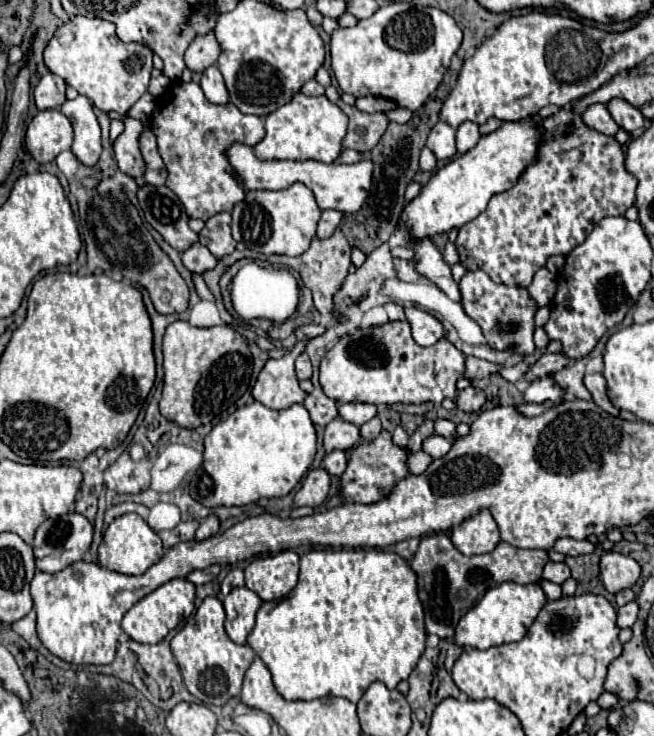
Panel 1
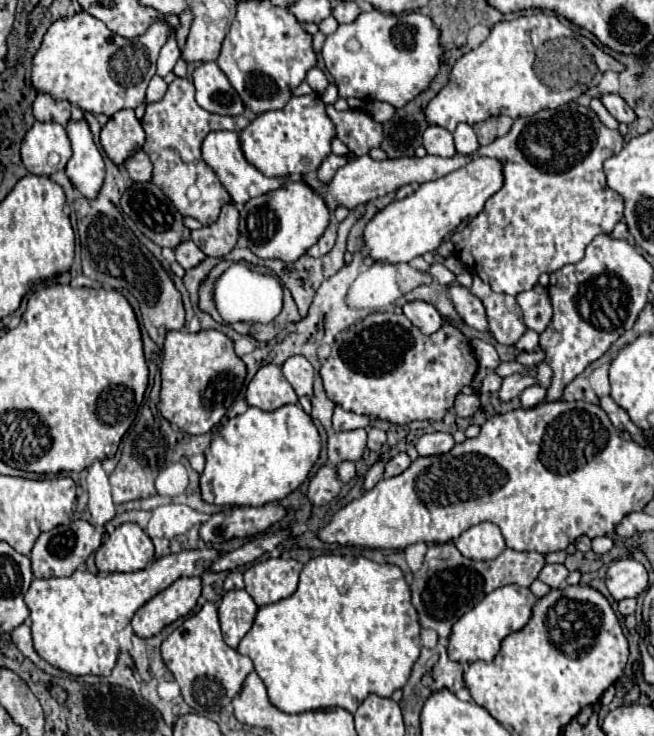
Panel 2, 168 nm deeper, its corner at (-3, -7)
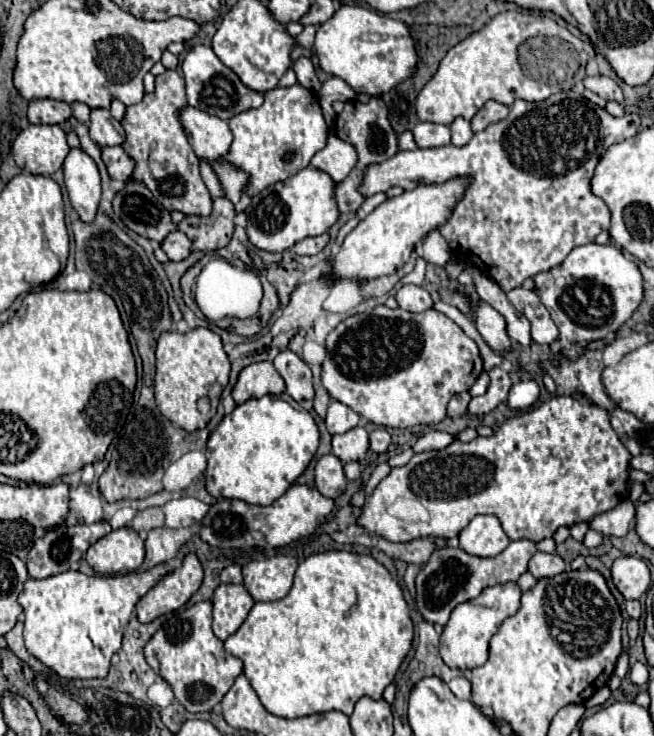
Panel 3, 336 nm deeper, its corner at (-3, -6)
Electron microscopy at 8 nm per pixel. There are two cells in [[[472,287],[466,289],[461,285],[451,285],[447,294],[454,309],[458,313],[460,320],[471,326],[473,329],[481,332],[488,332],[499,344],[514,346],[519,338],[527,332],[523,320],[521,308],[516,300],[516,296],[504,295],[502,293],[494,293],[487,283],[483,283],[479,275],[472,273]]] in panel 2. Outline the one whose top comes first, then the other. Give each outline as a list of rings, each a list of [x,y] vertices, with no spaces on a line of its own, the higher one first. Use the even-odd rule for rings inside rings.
[[[472,273],[471,293],[483,303],[487,312],[489,333],[499,344],[514,346],[527,332],[516,296],[494,293],[479,275]]]
[[[458,284],[451,285],[447,294],[461,321],[477,331],[489,333],[485,306],[476,295],[471,293],[470,289]]]

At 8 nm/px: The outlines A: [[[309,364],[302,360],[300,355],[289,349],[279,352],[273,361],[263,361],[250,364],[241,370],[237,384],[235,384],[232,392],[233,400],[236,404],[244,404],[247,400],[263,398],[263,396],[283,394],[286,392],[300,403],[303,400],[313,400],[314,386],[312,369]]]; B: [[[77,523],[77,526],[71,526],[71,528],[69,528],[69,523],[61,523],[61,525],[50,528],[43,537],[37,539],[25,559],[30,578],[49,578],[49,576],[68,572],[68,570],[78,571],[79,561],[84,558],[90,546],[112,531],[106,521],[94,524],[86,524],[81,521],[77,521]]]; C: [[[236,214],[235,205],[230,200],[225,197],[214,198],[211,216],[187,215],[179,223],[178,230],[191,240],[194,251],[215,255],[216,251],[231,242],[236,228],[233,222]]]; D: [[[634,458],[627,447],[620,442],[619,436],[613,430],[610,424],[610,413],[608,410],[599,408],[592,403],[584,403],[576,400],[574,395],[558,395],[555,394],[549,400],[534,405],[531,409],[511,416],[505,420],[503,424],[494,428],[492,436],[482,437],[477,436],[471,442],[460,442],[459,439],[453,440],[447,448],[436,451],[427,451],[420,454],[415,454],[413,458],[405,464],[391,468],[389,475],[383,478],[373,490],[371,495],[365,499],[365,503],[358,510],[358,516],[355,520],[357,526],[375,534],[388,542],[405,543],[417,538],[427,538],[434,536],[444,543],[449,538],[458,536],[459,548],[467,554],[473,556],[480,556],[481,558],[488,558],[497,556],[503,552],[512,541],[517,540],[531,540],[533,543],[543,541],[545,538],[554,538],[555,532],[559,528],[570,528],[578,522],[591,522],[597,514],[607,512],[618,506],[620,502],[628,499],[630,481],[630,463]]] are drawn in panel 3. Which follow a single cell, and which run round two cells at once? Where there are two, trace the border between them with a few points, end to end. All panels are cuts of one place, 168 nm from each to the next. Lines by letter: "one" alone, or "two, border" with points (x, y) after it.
A: two, border (272, 361), (285, 384), (286, 391)
B: one
C: one
D: two, border (458, 535), (478, 514), (492, 514), (500, 522), (502, 530), (511, 541)

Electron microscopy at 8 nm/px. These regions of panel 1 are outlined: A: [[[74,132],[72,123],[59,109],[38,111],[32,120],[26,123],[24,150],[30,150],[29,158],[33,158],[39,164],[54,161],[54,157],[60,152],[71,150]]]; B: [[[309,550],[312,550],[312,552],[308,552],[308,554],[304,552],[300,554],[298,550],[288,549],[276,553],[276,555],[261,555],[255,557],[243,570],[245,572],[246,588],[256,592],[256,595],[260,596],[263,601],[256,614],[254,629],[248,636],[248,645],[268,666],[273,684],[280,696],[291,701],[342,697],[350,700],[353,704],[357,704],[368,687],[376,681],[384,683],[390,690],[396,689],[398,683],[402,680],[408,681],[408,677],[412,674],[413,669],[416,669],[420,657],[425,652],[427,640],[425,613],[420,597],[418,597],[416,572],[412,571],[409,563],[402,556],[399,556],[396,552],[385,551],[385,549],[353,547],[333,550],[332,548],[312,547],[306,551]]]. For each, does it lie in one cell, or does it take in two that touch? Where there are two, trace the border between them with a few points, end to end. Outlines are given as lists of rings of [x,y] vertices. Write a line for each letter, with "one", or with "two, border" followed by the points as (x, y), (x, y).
A: one
B: two, border (301, 554), (299, 557), (298, 579), (294, 587), (280, 599), (263, 602)

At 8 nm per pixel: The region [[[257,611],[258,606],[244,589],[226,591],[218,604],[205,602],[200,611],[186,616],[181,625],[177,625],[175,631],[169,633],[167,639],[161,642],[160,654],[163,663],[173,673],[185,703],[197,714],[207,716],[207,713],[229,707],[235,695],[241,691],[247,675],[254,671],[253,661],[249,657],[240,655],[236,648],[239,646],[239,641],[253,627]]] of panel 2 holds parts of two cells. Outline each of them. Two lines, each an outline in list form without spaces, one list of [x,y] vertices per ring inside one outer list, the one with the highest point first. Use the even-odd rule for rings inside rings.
[[[244,589],[224,592],[218,603],[218,618],[223,640],[229,647],[237,648],[253,623],[258,611],[255,601]]]
[[[205,602],[197,613],[183,619],[175,631],[161,642],[160,654],[164,665],[173,673],[185,703],[199,715],[221,711],[232,704],[241,691],[243,682],[254,671],[253,661],[240,655],[236,648],[229,647],[223,640],[218,618],[218,604]]]

